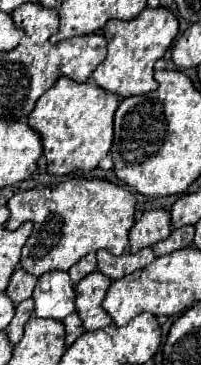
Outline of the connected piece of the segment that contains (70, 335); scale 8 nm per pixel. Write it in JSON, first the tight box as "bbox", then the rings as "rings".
{"bbox":[63,313,85,347],"rings":[[[71,313],[69,317],[65,317],[63,323],[65,323],[65,343],[69,347],[79,335],[83,335],[85,329],[81,329],[81,319],[77,317],[77,313]]]}

